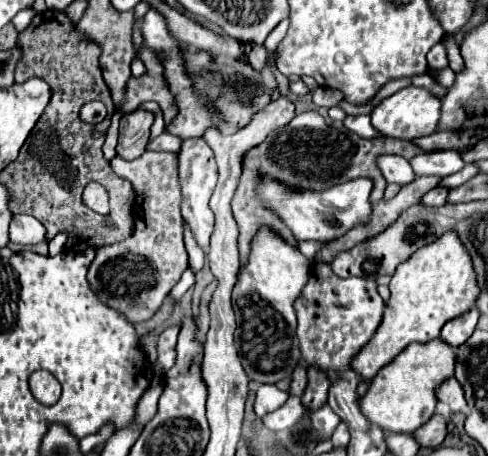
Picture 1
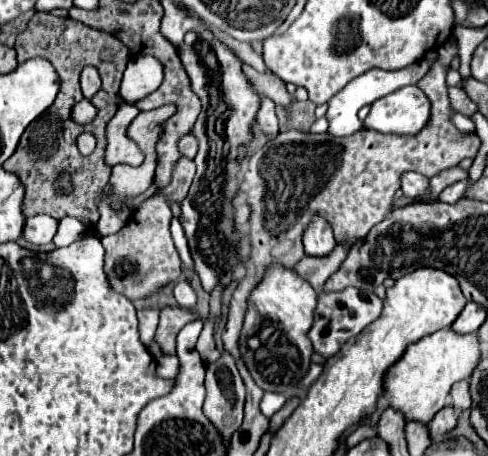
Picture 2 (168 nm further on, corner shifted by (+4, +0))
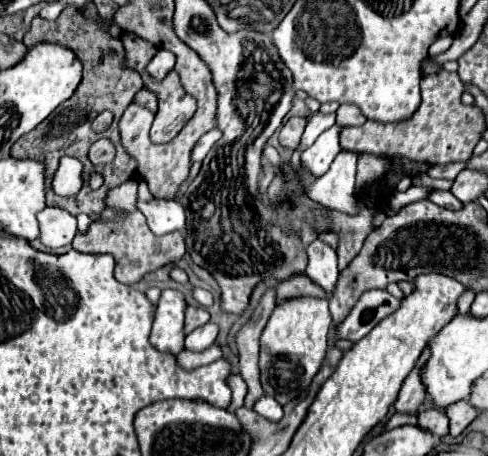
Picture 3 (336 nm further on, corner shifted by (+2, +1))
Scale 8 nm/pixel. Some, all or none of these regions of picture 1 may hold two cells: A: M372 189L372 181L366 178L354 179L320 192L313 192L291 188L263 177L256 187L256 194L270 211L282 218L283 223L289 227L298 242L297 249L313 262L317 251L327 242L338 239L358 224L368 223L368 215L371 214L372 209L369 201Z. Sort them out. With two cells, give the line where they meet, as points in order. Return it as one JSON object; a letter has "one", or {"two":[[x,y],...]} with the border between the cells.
{"A":{"two":[[298,242],[300,240],[322,240],[326,242]]}}

